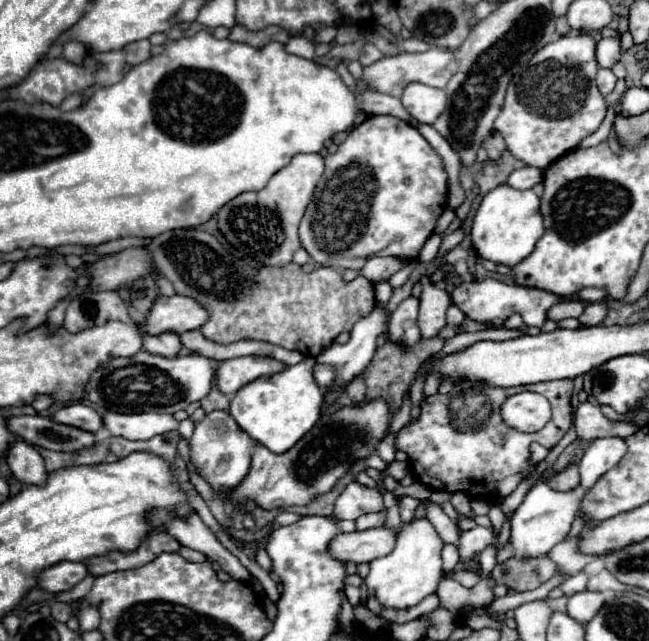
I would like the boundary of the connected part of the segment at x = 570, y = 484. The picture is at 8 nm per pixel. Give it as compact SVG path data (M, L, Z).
M569 465L565 471L561 471L559 475L551 477L547 483L555 491L573 491L575 487L579 487L579 471L577 471L577 465Z

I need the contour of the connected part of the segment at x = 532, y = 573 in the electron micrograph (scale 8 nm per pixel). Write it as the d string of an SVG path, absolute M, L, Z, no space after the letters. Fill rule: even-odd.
M511 557L505 563L495 565L489 577L493 585L505 585L507 589L515 591L529 591L549 581L555 569L557 569L555 563L549 561L547 557L537 557L527 561L517 561Z

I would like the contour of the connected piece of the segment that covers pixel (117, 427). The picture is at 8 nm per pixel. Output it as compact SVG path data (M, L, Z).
M107 411L101 415L103 425L111 435L121 435L125 439L151 439L159 433L167 433L177 429L177 421L173 415L157 415L157 413L113 413Z

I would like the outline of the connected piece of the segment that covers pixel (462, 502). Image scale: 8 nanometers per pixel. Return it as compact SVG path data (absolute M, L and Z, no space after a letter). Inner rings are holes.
M461 491L451 493L451 505L453 505L459 513L471 517L471 499L469 499L465 493L461 493Z

